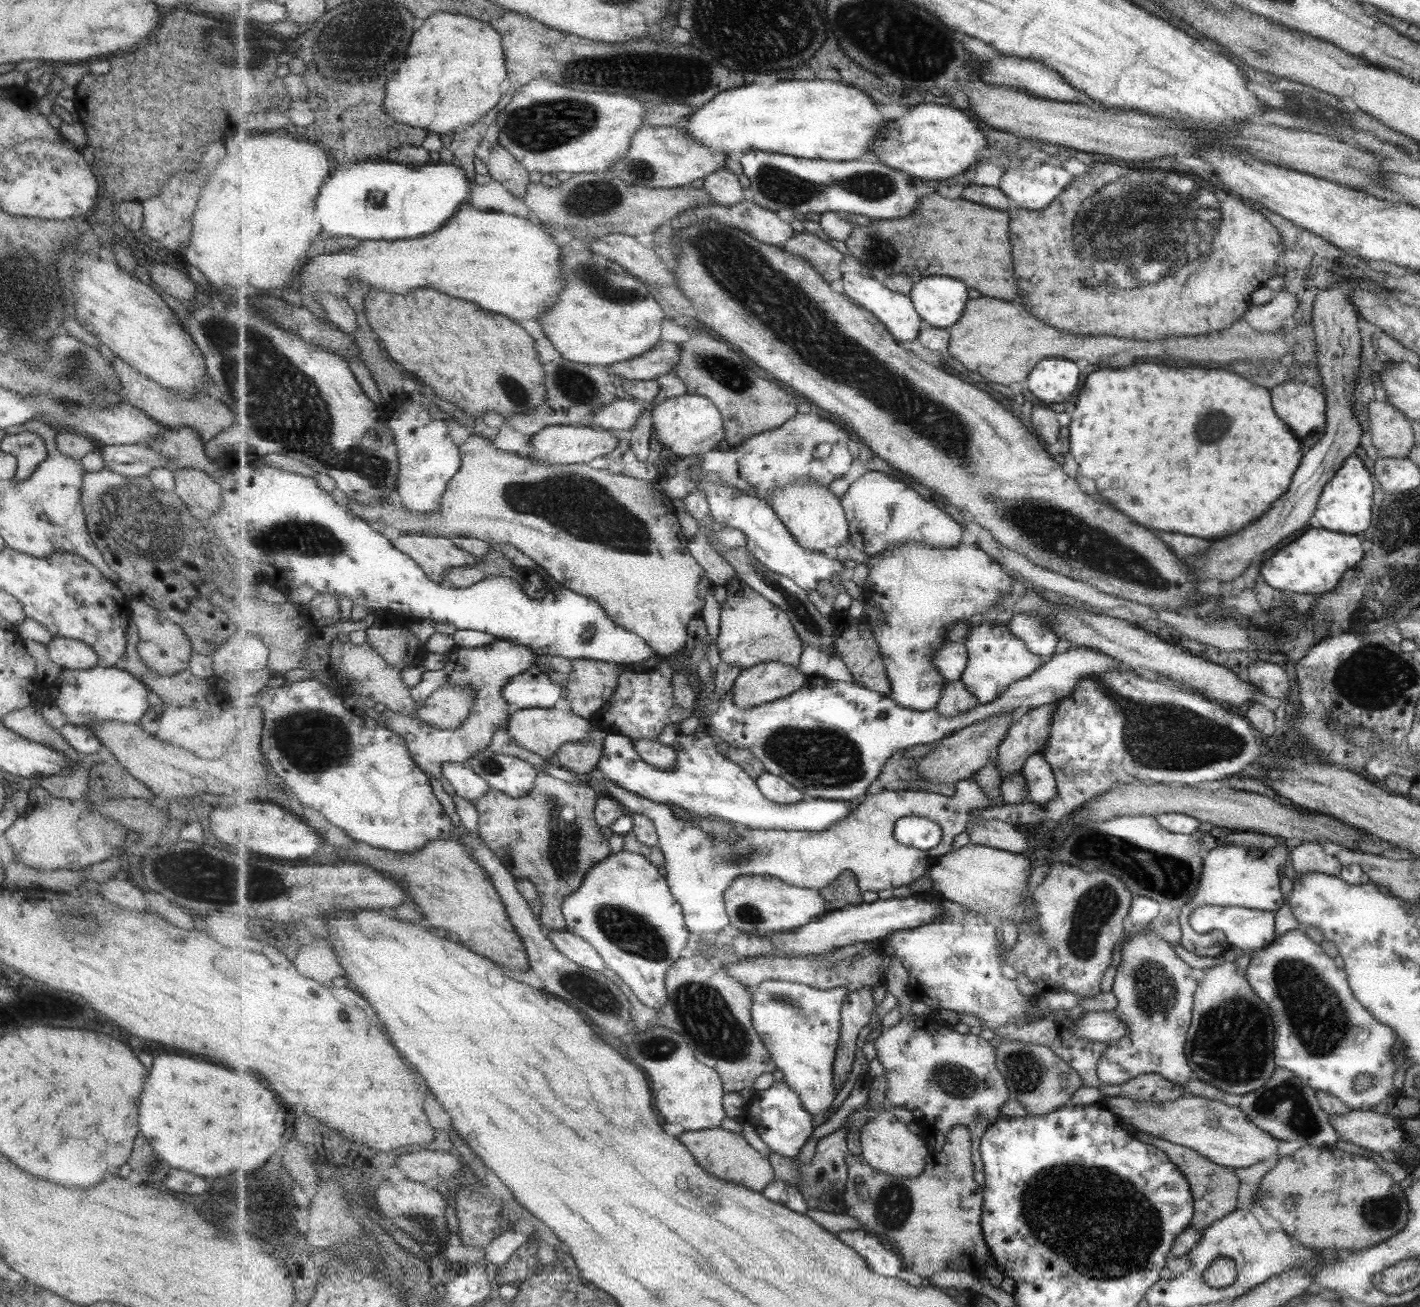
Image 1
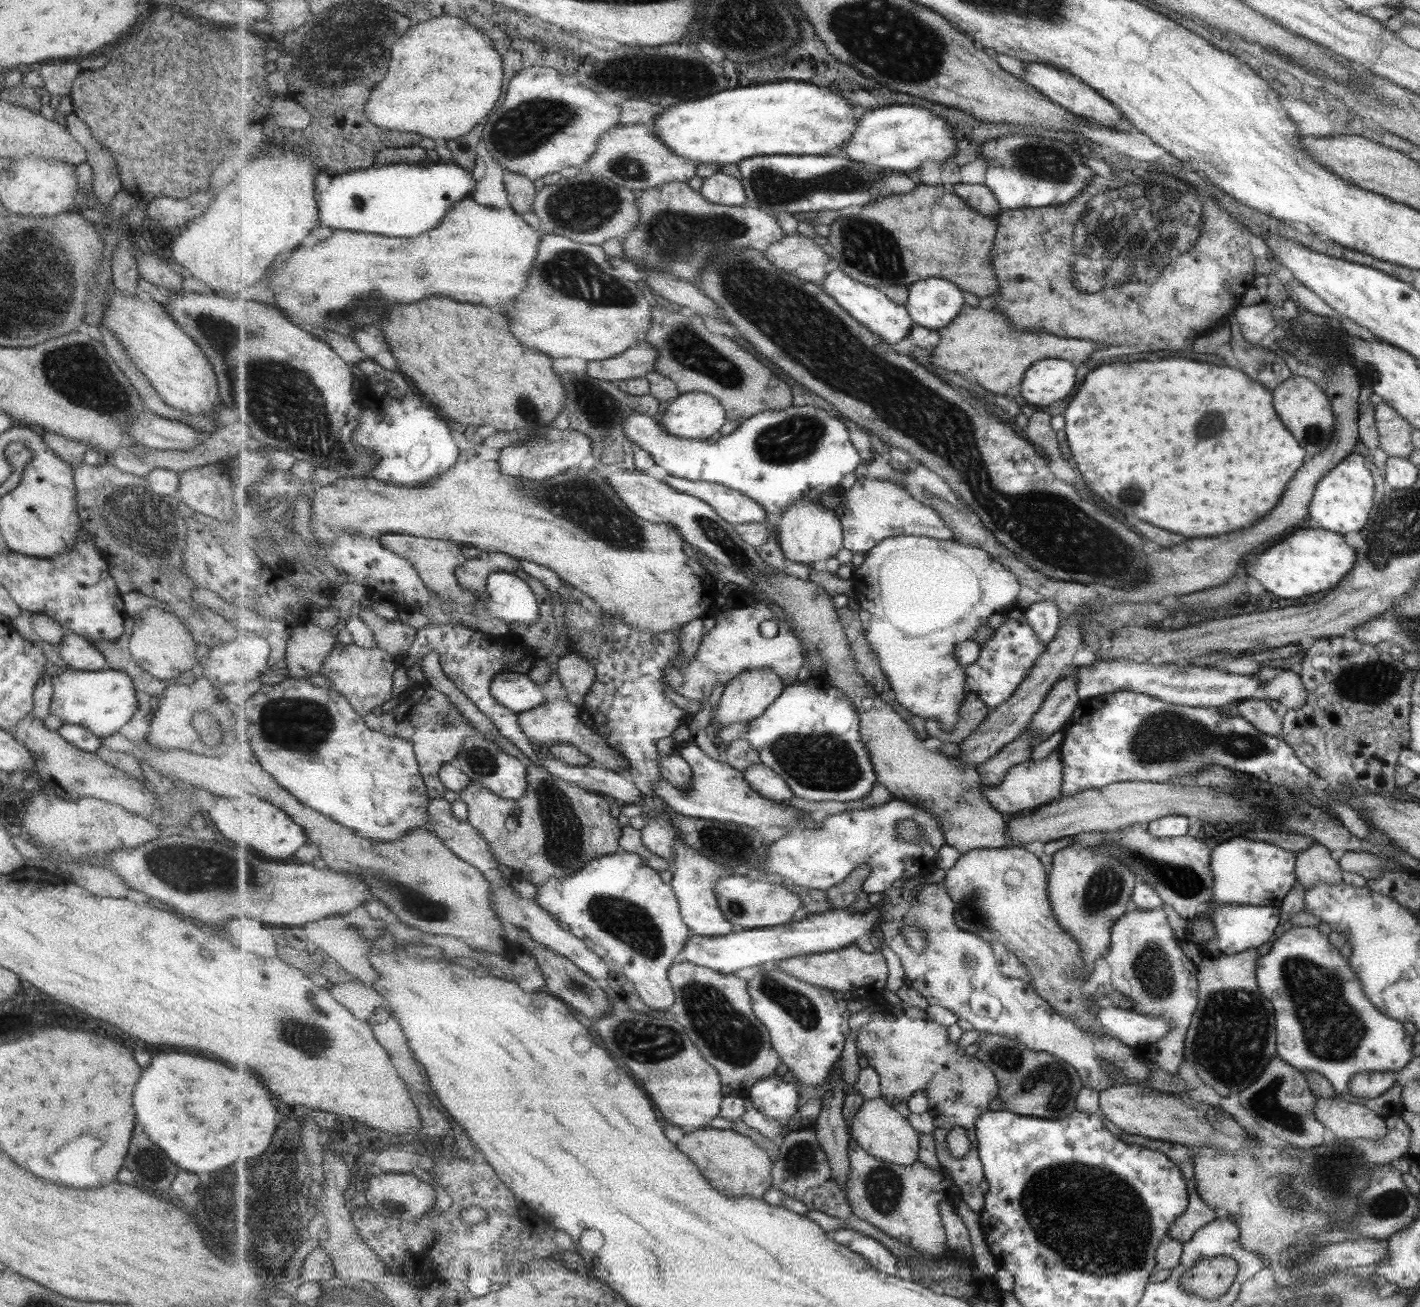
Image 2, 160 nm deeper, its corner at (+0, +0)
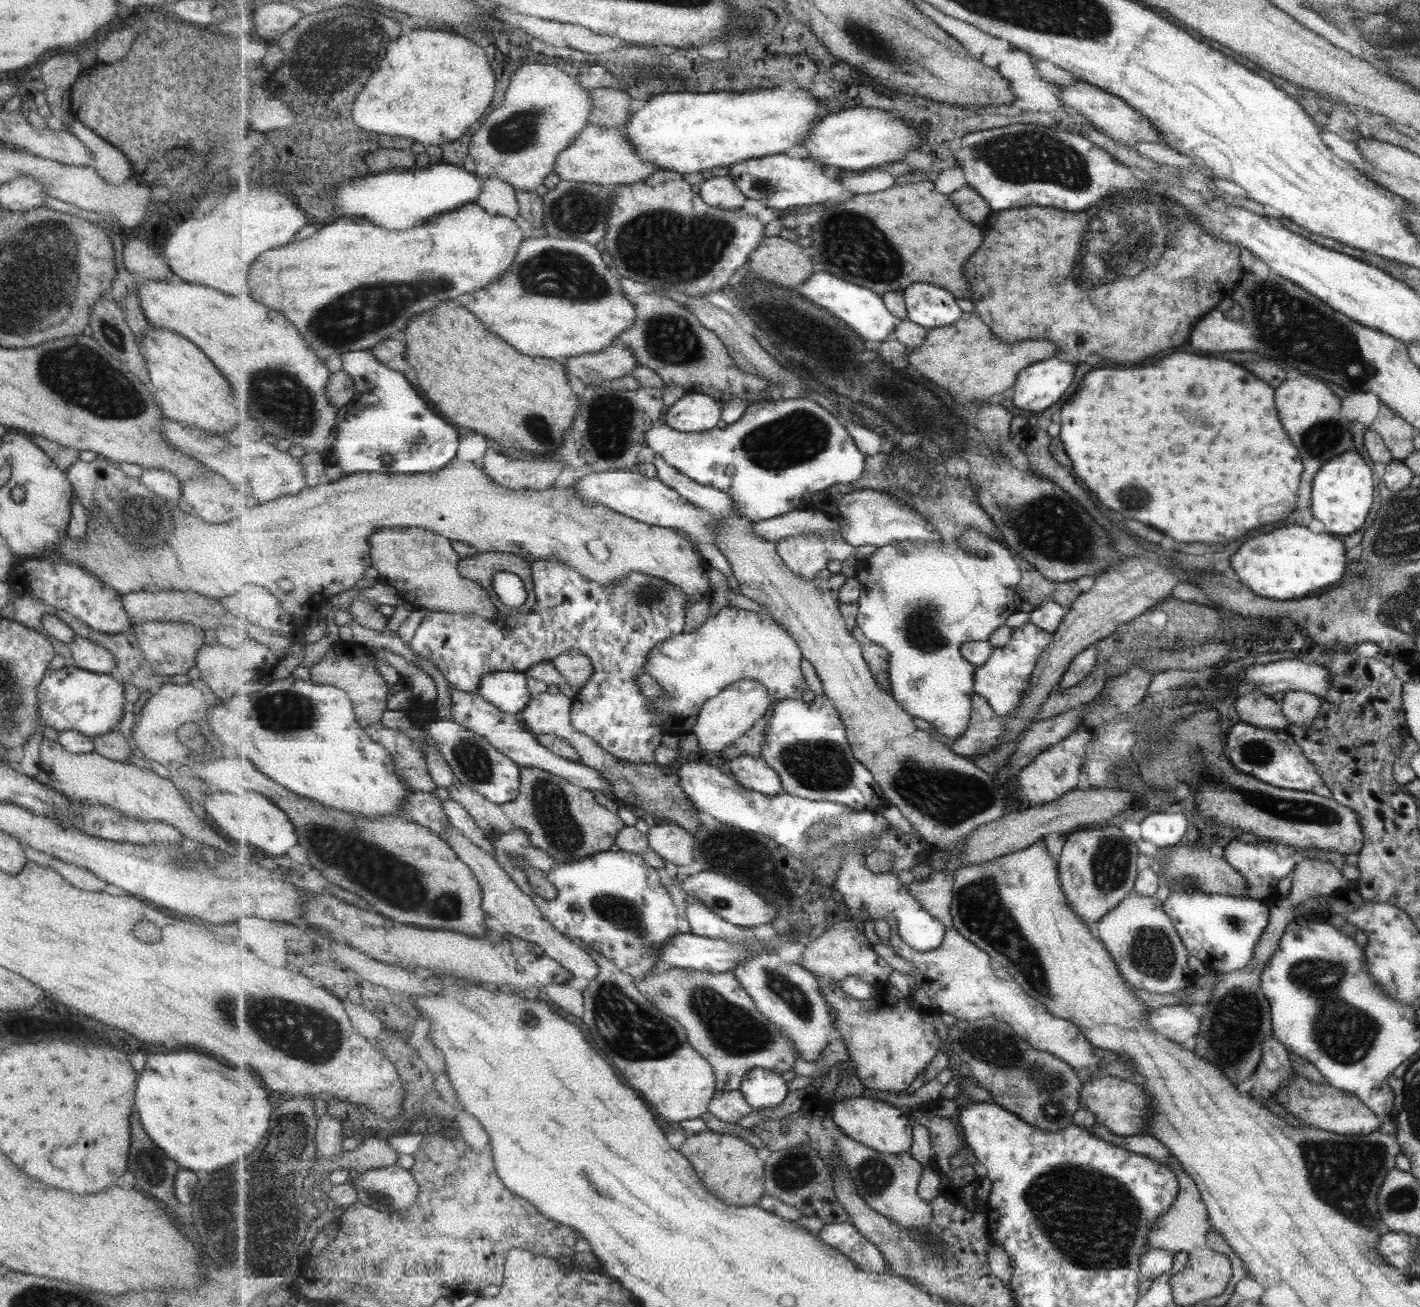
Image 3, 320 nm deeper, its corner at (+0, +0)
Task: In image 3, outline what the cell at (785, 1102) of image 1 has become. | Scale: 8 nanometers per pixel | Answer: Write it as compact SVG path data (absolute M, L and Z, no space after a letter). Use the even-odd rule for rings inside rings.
M766 1068L749 1071L739 1089L744 1092L745 1098L754 1109L777 1106L791 1092L783 1076Z

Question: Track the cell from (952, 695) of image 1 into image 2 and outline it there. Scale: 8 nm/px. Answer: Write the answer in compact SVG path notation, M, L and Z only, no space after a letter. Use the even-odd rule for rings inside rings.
M968 691L960 712L960 723L956 728L945 732L938 720L930 718L927 720L928 736L942 742L963 744L977 732L978 728L981 728L990 713L991 708L979 698L979 695Z

